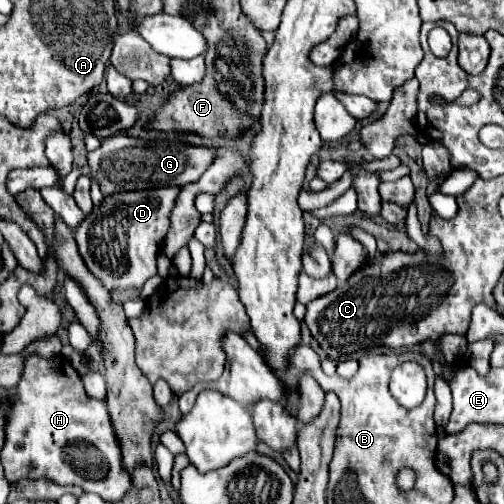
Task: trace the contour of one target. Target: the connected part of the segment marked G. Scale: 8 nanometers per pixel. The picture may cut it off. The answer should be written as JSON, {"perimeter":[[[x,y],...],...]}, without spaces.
{"perimeter":[[[112,135],[102,141],[96,151],[90,151],[88,165],[92,171],[92,179],[100,183],[104,195],[132,191],[132,189],[148,189],[160,185],[188,185],[200,179],[200,175],[210,167],[214,161],[216,149],[214,147],[194,147],[182,141],[144,141],[130,135]]]}

